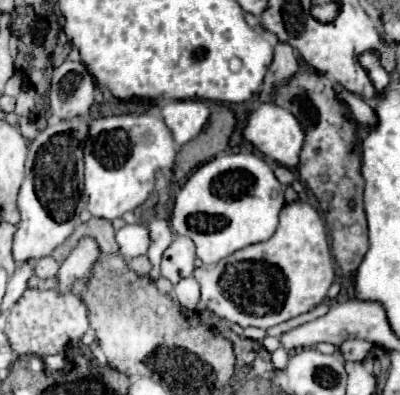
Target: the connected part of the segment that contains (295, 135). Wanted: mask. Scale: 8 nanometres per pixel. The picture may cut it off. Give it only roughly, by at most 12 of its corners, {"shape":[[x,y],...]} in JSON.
{"shape":[[258,102],[244,140],[286,168],[298,166],[302,126]]}

